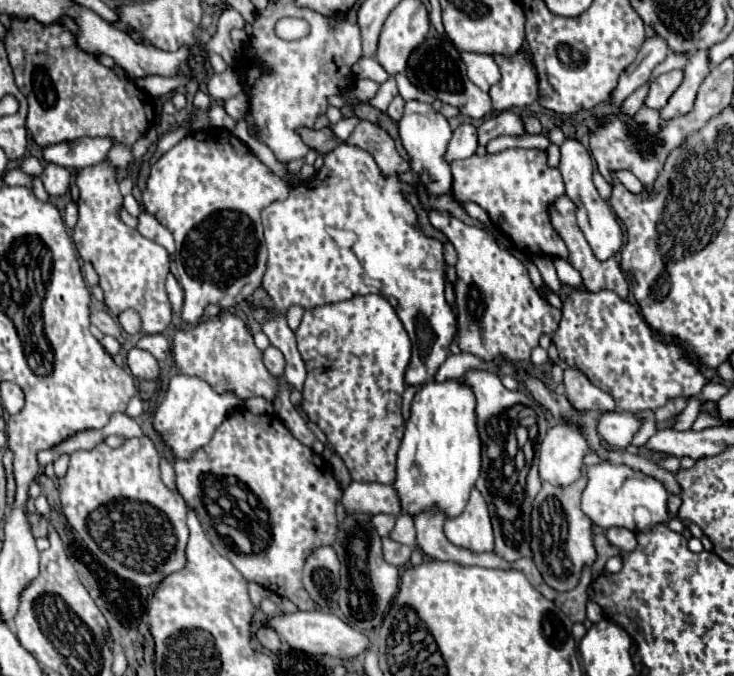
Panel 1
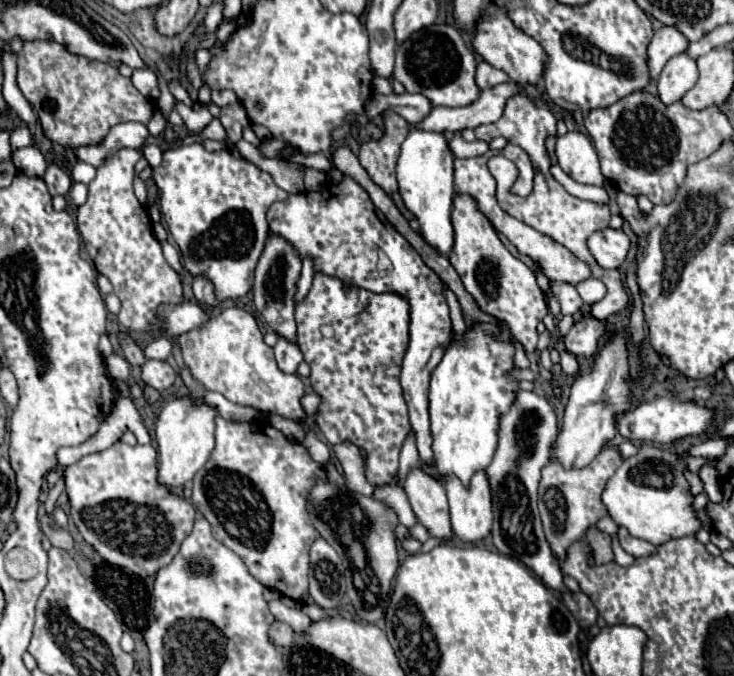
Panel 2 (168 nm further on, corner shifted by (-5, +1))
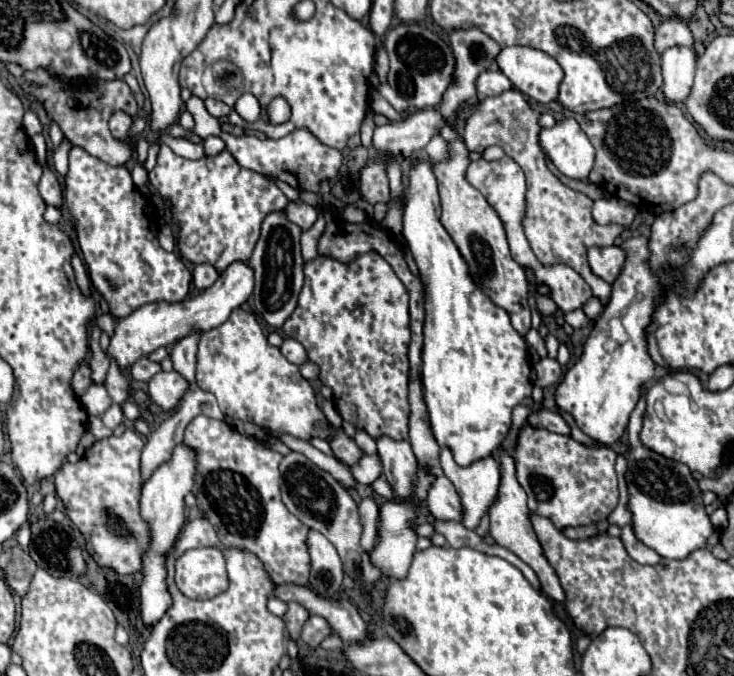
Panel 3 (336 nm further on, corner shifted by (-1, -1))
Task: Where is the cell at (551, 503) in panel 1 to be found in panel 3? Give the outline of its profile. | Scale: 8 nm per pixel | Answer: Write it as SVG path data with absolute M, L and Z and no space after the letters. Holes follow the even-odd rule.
M525 424L519 430L513 458L517 480L527 492L529 510L549 518L559 530L605 520L617 506L617 454L609 446L589 448L575 442L571 436L561 436L545 428Z

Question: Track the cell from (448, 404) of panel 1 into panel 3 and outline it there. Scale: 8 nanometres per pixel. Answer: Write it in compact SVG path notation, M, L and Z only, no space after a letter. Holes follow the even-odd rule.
M419 152L413 156L417 164L409 172L409 186L405 190L405 216L403 236L413 252L419 268L419 278L425 288L425 324L423 324L423 354L421 354L421 382L425 392L425 404L429 412L429 424L439 446L447 446L453 458L461 466L493 454L511 428L511 412L515 406L533 406L531 398L531 360L527 358L525 338L511 326L509 314L495 306L489 296L473 282L467 262L459 254L455 242L441 226L441 204L437 192L437 180L431 170L429 158Z

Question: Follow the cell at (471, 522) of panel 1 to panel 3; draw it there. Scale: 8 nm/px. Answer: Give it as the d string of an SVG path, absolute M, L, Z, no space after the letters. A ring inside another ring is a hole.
M441 448L441 470L453 482L457 494L461 496L461 502L463 502L463 508L465 508L463 526L469 528L469 530L475 530L479 526L479 520L483 518L483 514L489 510L491 502L497 496L497 488L499 488L499 480L501 480L497 460L493 456L487 456L487 458L481 458L477 462L473 462L471 466L463 468L453 460L453 454L451 454L449 448Z

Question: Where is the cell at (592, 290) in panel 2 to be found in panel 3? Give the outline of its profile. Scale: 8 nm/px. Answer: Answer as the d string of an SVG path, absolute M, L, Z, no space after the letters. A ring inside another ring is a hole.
M591 298L591 300L585 304L583 312L587 314L589 320L597 320L597 318L603 314L603 304L601 304L597 298Z

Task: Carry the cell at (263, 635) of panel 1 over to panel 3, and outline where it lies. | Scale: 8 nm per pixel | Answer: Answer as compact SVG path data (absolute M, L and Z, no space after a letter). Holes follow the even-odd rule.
M289 602L289 610L285 612L283 620L285 620L285 626L287 626L287 634L293 638L293 640L299 640L299 634L301 634L301 628L305 624L305 620L309 618L311 614L297 602Z

